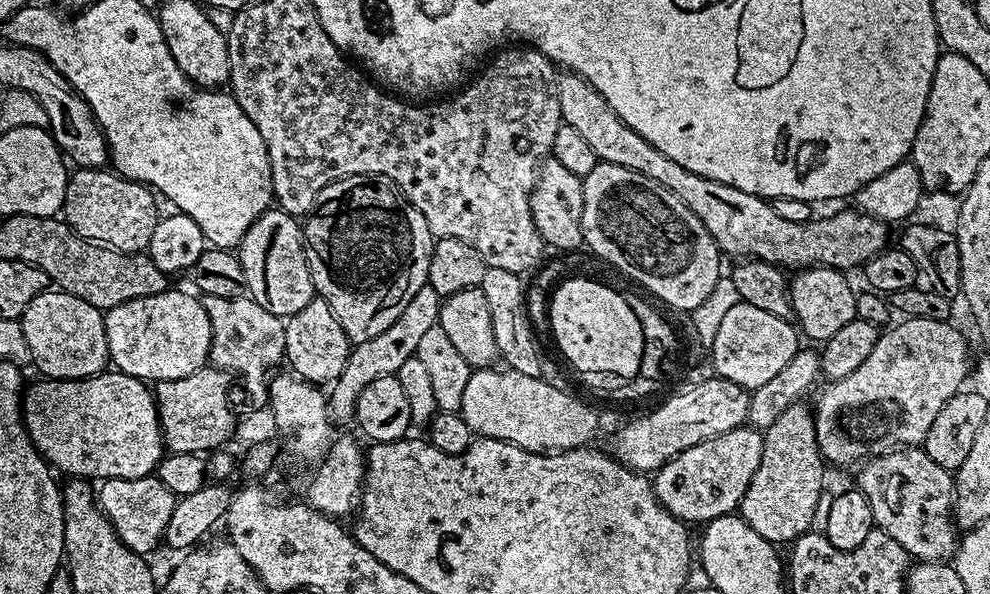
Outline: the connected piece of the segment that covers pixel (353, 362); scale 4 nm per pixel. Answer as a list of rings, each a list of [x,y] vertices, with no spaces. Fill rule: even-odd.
[[[428,283],[424,284],[422,290],[418,290],[418,294],[410,298],[410,302],[406,302],[406,310],[402,310],[402,314],[394,318],[394,326],[390,326],[390,330],[382,330],[378,338],[370,338],[366,342],[355,345],[349,351],[346,366],[339,378],[331,385],[328,396],[328,411],[333,421],[351,421],[355,417],[356,403],[362,390],[366,390],[366,386],[370,386],[374,378],[395,376],[402,362],[415,356],[422,334],[429,332],[430,326],[434,326],[439,321],[441,303],[441,296]]]

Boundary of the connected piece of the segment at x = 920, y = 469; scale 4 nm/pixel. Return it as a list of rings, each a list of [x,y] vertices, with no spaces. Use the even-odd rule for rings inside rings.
[[[920,446],[889,452],[886,456],[871,457],[860,470],[861,472],[856,476],[855,487],[866,498],[866,502],[870,502],[873,525],[890,534],[890,538],[894,538],[894,542],[898,542],[898,546],[902,546],[902,550],[906,550],[909,557],[920,562],[944,562],[955,553],[958,529],[952,511],[953,473],[938,466],[938,462],[934,462],[934,458],[926,455],[923,447]]]

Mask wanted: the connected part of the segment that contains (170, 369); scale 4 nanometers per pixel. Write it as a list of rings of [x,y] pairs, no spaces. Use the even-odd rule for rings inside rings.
[[[169,290],[146,298],[134,298],[104,312],[108,359],[115,371],[155,382],[186,378],[186,374],[194,374],[209,363],[210,318],[203,299],[189,292]]]

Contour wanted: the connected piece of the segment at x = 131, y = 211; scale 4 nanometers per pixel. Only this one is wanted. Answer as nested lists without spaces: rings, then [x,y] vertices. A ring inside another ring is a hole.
[[[76,168],[68,177],[62,219],[83,240],[119,252],[144,252],[158,219],[153,189],[104,168]]]

